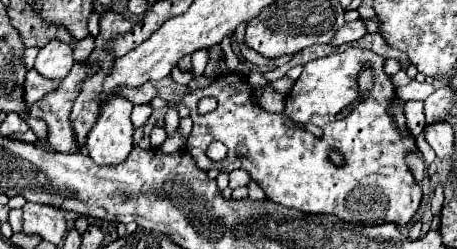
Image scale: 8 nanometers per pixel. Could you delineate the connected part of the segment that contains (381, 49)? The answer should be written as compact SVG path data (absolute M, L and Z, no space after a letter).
M367 33L365 37L361 37L359 41L353 41L351 43L353 47L363 47L363 49L371 49L373 53L377 53L377 55L381 55L381 57L393 57L393 59L397 59L399 63L401 63L401 69L405 71L407 67L409 67L409 61L407 61L407 57L405 57L405 53L401 53L401 51L395 51L393 47L389 47L387 43L385 43L385 39L381 37L381 33Z

